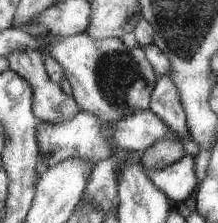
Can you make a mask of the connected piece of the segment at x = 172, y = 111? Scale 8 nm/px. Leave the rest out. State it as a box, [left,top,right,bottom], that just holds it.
[149,76,193,140]

